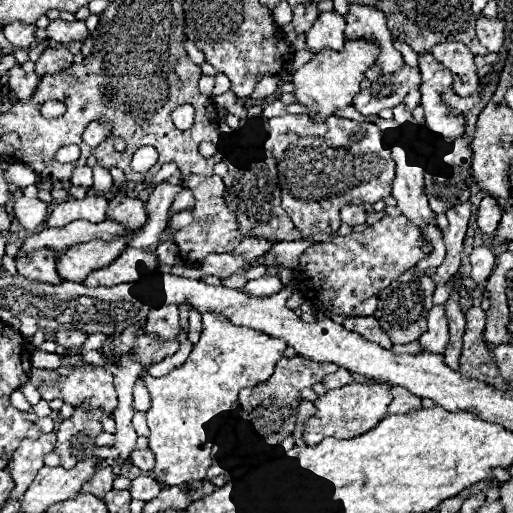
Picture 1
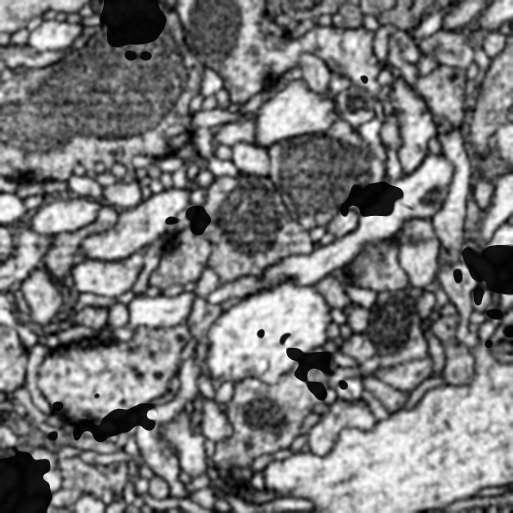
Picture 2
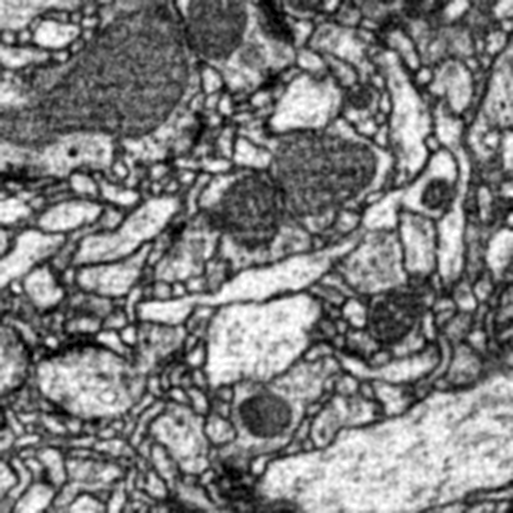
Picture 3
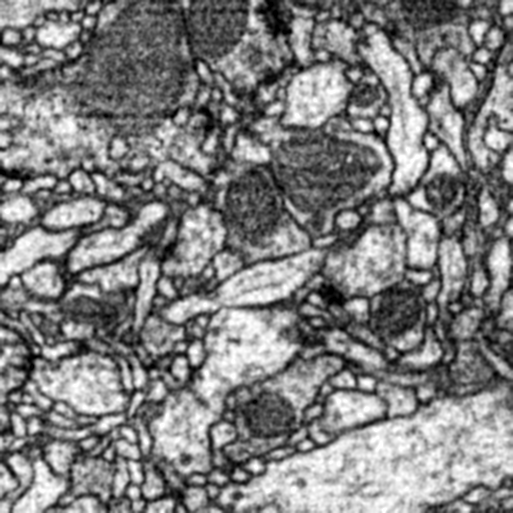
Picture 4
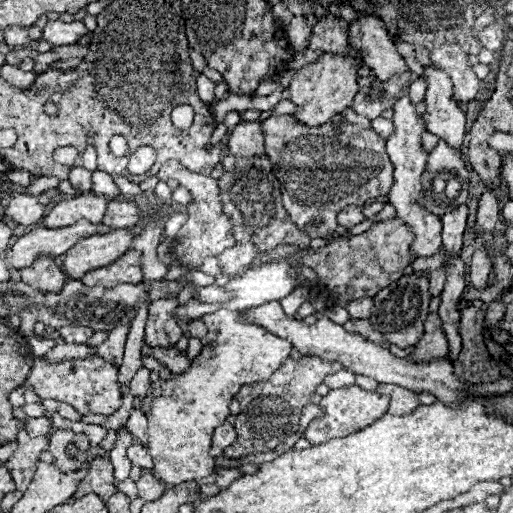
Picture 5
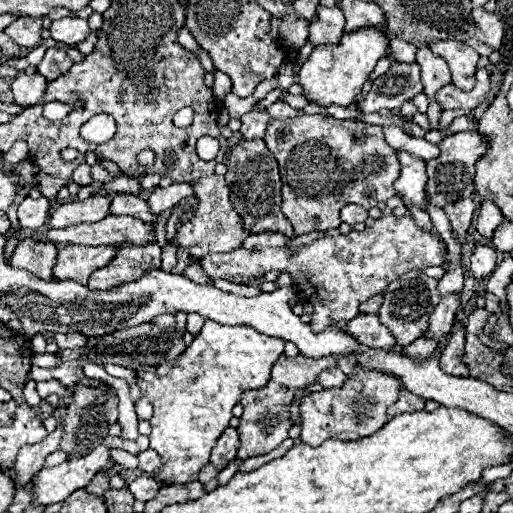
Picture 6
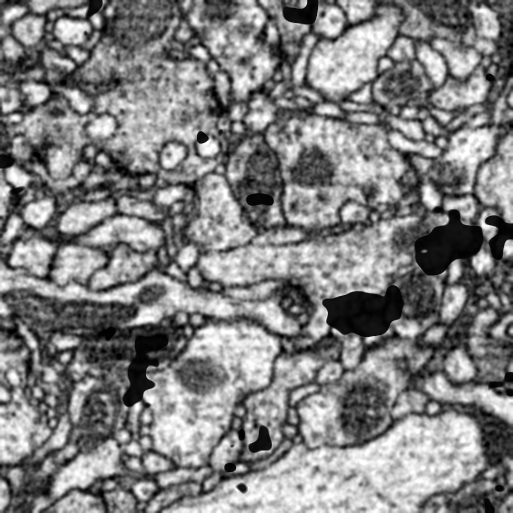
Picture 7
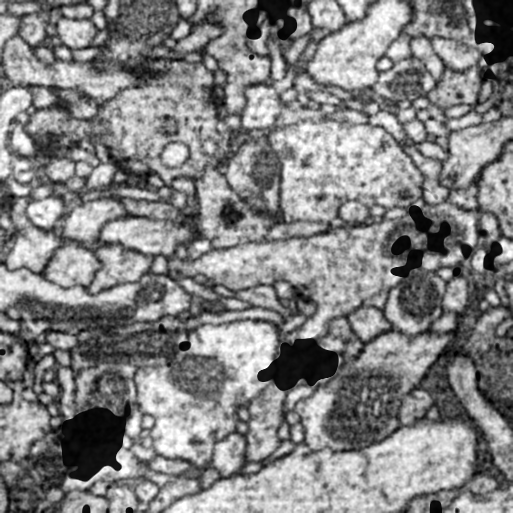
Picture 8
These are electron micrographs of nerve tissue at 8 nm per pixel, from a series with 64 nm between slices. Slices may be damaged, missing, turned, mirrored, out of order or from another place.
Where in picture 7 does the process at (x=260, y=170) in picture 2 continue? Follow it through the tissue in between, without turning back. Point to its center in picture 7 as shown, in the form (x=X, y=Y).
(x=262, y=114)

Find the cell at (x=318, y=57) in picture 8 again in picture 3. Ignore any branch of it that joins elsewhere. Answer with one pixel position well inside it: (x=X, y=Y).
(x=308, y=105)

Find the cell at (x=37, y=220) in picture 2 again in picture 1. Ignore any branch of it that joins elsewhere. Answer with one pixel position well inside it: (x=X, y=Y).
(x=93, y=209)

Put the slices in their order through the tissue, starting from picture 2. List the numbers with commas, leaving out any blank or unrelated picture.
2, 3, 4, 5, 1, 6, 7, 8

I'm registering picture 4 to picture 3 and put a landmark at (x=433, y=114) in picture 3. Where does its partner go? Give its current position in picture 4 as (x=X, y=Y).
(x=433, y=114)

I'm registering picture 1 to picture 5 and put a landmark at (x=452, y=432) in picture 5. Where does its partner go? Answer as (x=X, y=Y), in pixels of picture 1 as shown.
(x=452, y=432)

